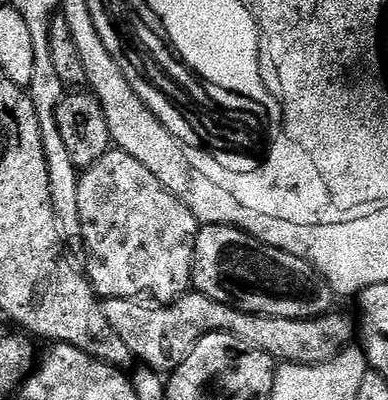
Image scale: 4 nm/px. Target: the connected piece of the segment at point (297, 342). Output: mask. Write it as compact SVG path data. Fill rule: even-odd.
M189 290L184 295L173 300L167 306L148 306L152 308L140 308L141 301L135 300L110 300L103 301L106 322L114 326L114 334L126 342L126 346L132 351L133 357L143 367L152 368L161 374L170 374L184 361L194 350L196 343L204 336L215 332L229 332L246 342L250 342L258 350L270 354L273 360L285 364L325 364L334 359L338 353L353 343L358 332L358 324L355 319L343 316L339 310L333 310L327 316L319 316L313 320L295 320L294 318L278 318L277 316L255 316L249 312L239 312L236 308L226 306L222 302L214 302L214 298L206 298L202 293Z

